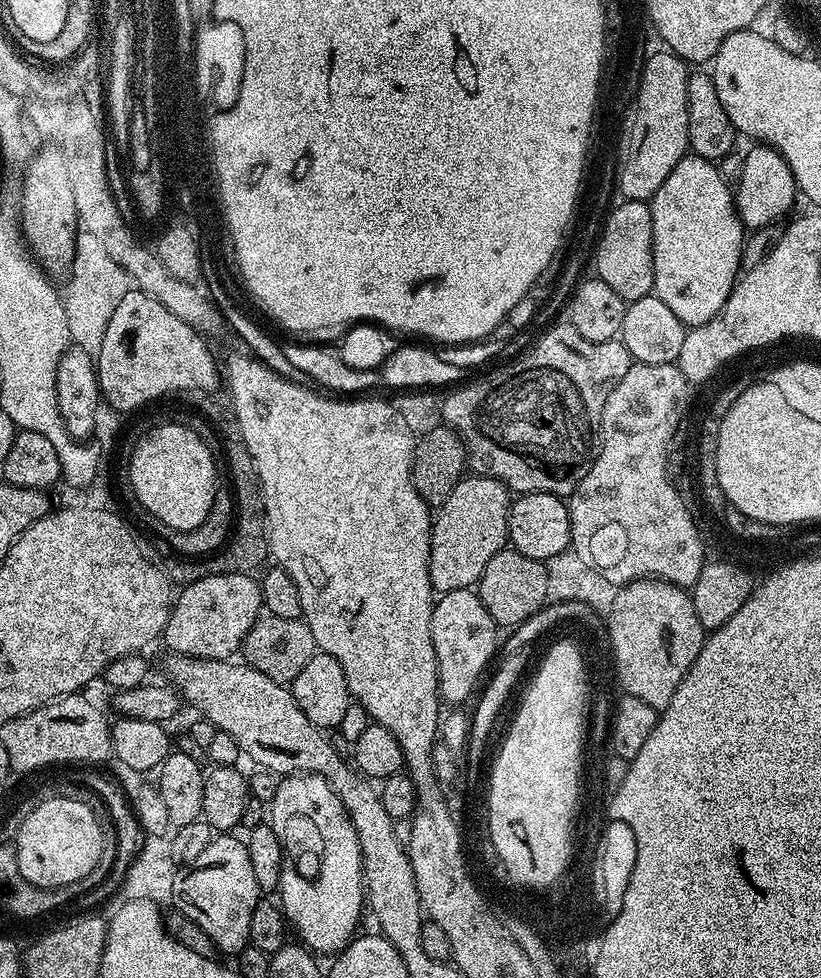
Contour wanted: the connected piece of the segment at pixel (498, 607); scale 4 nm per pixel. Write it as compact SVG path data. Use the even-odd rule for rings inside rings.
M506 546L490 562L486 562L486 570L482 570L480 583L478 585L480 601L490 614L490 618L504 630L511 630L519 626L522 622L532 619L534 614L538 614L549 603L547 596L547 570L545 565L534 558L526 558L526 554L516 551L511 546Z

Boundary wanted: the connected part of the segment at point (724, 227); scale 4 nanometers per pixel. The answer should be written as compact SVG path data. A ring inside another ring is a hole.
M700 156L682 157L678 166L670 170L670 178L658 186L650 201L652 209L652 253L654 254L654 295L688 328L710 322L722 310L730 298L741 275L740 259L746 243L746 229L736 212L736 201L729 181L722 178L719 167L713 161Z

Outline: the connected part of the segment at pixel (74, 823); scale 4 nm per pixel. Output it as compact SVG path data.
M68 797L42 802L21 822L15 836L16 857L26 882L39 888L64 887L86 878L102 854L102 832L89 806Z

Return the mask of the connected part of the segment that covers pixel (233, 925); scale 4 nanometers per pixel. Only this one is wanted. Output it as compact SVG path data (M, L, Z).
M232 834L217 835L185 872L175 883L175 911L200 926L221 953L239 954L249 947L250 914L262 898L262 889L250 866L247 843L235 840Z

